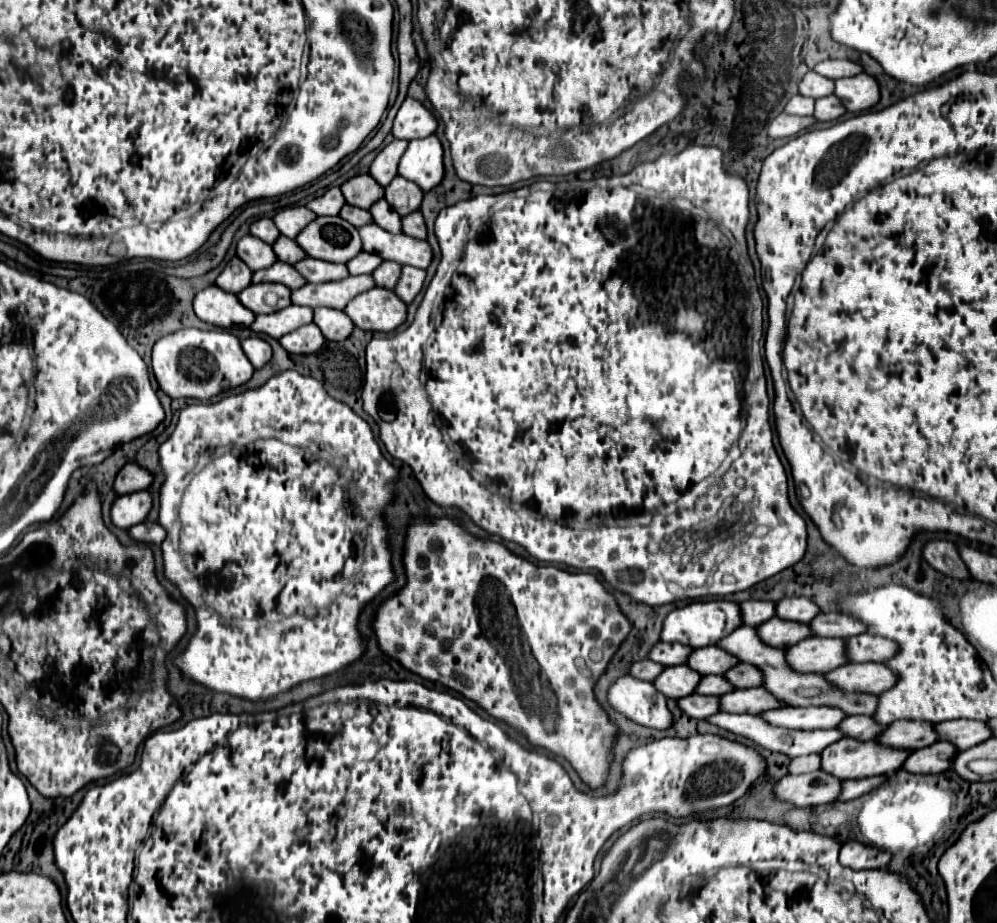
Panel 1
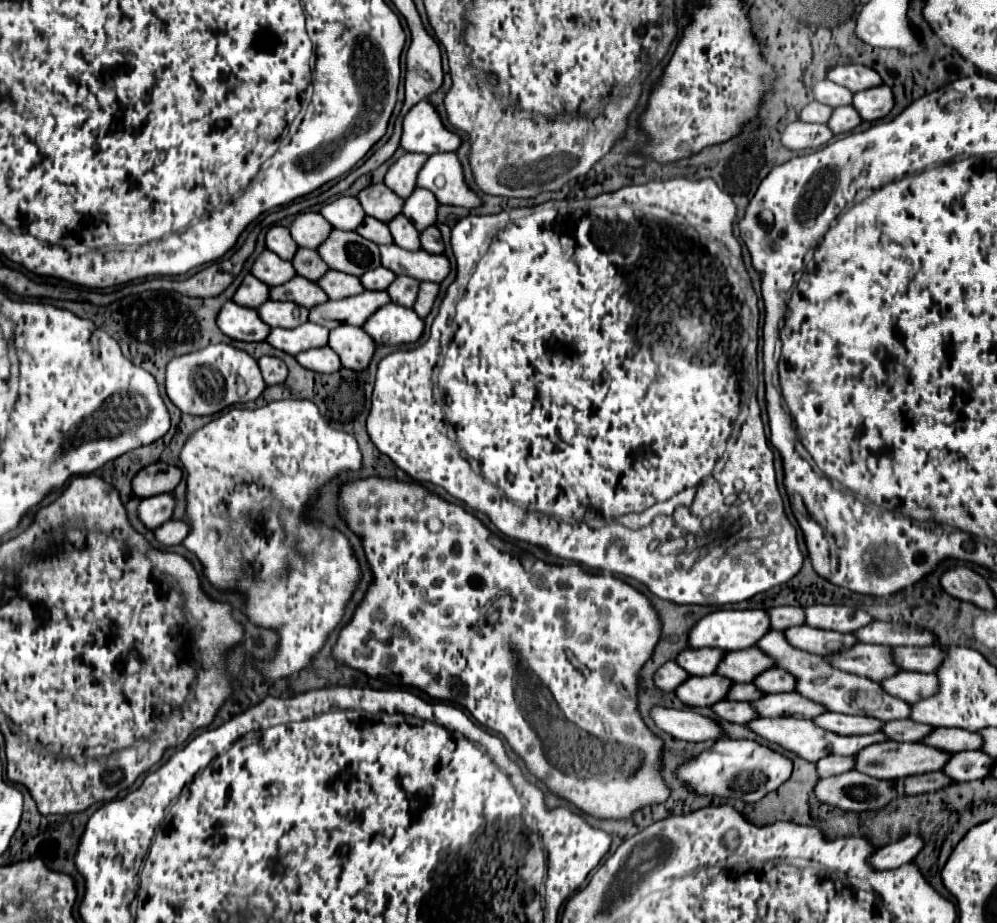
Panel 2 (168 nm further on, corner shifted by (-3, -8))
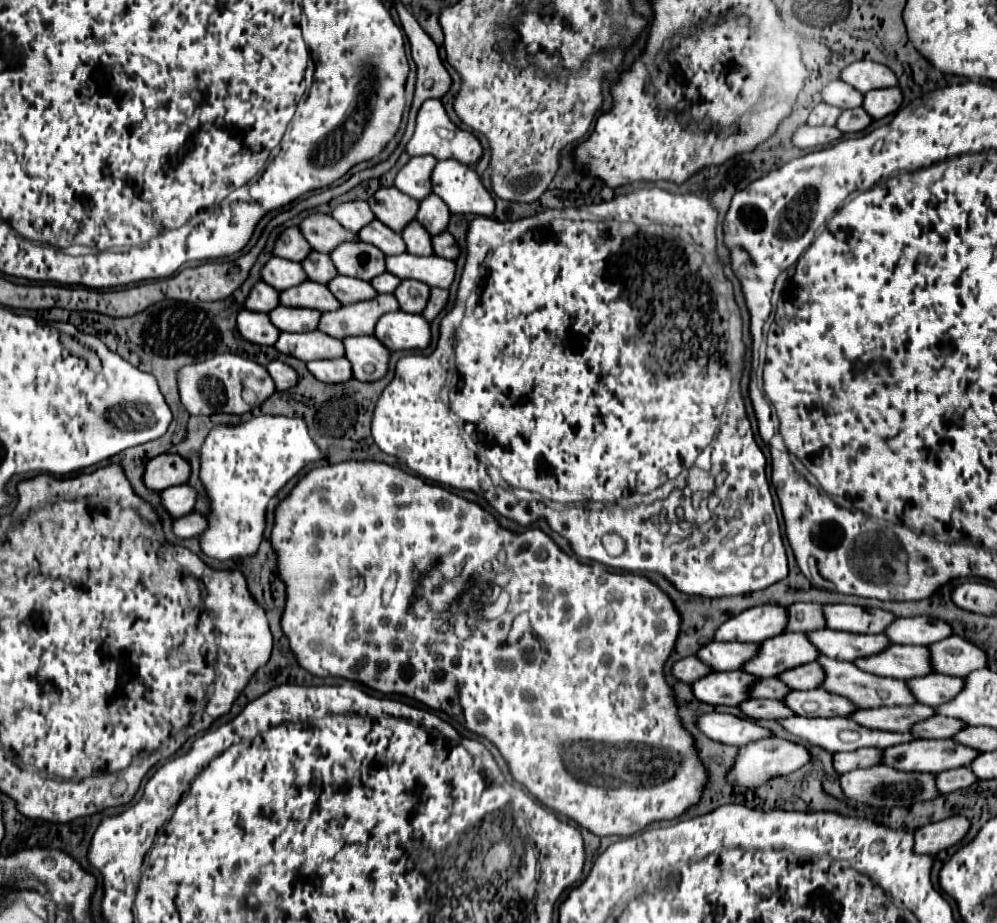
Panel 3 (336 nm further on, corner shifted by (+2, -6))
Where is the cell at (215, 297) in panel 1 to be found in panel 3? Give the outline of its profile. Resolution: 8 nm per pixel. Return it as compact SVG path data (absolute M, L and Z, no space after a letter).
M241 310L239 318L237 318L237 326L245 340L249 340L253 344L261 344L261 346L273 346L281 334L281 330L277 330L271 324L269 316L261 314L261 312Z

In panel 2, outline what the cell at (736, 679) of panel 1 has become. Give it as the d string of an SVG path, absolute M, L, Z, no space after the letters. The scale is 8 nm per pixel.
M768 668L756 676L754 686L764 694L792 692L792 676L788 676L788 672L780 672L780 668Z

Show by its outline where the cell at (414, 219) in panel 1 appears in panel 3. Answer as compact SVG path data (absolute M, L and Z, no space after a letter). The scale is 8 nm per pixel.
M449 232L433 236L433 248L435 248L437 256L443 256L447 260L457 260L461 254L459 246L455 246L455 238Z

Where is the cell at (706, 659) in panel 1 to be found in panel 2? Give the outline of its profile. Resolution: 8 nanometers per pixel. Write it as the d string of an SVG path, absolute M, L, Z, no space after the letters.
M756 648L726 652L720 664L716 666L716 674L732 680L732 682L752 682L760 672L768 670L772 662Z

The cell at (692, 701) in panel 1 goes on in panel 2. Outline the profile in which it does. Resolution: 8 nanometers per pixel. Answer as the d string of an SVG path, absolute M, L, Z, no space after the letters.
M720 700L714 706L710 706L712 712L728 722L734 724L746 724L748 720L756 718L756 714L750 708L750 702L728 702L728 700Z

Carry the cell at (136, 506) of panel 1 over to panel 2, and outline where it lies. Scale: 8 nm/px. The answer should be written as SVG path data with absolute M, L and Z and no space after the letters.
M158 494L152 498L144 498L138 504L138 520L148 530L156 530L160 524L170 520L172 510L174 510L174 500L170 494Z

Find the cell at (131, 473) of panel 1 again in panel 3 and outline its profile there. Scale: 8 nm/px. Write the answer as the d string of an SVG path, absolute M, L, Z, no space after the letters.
M161 454L147 464L145 484L151 490L165 490L177 484L187 484L191 476L191 464L179 454Z

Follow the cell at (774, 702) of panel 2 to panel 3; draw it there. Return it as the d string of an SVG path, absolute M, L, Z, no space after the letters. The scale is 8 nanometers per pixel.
M823 688L805 690L805 692L793 690L785 698L785 702L797 716L807 716L807 718L849 716L857 710L857 706L849 698L839 696L839 694L831 694Z

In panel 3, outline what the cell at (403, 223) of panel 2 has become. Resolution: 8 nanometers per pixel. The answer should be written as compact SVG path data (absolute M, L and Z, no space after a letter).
M411 222L405 226L405 230L401 232L405 244L407 244L407 252L417 254L417 256L431 256L433 252L433 244L431 244L431 234L427 230L423 230L423 226L419 222Z

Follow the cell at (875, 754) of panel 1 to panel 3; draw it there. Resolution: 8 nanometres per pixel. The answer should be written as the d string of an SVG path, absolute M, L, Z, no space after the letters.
M913 740L883 750L883 764L905 772L945 772L969 766L979 756L977 750L955 740Z

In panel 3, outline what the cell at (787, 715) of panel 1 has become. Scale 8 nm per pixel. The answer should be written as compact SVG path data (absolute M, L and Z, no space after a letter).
M911 704L911 706L881 706L881 708L869 708L869 710L857 710L857 714L851 714L855 722L877 728L877 730L889 730L889 732L909 732L917 722L923 722L927 718L935 716L935 708L925 704Z

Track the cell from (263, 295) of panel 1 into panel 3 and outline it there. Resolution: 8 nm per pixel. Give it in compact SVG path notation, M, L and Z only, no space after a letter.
M277 306L275 310L269 312L269 318L281 332L307 332L307 330L317 330L321 312L311 308Z

